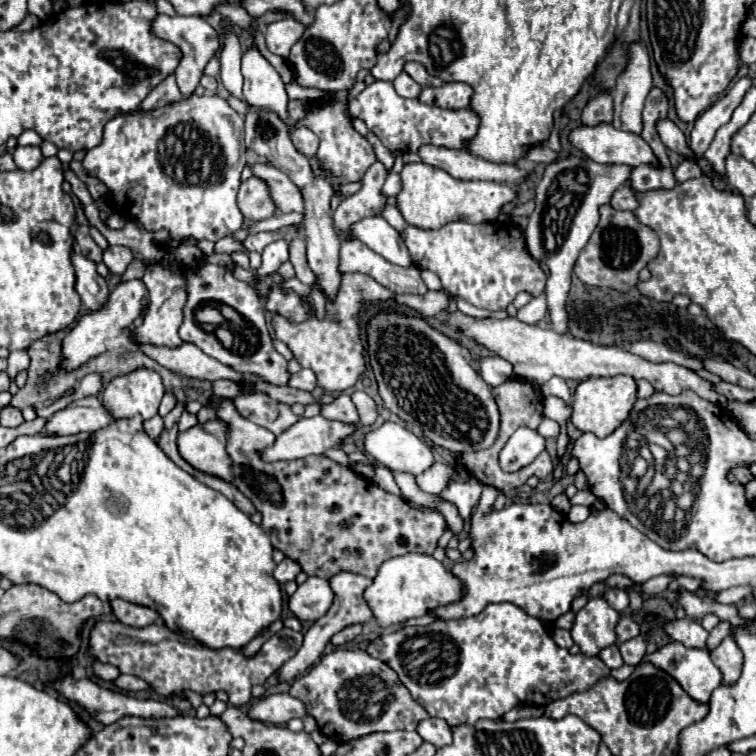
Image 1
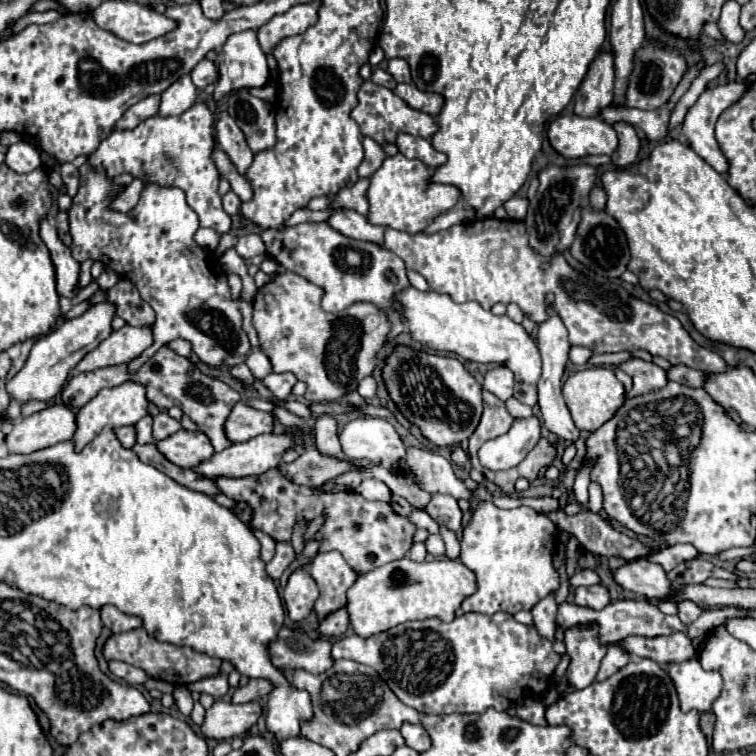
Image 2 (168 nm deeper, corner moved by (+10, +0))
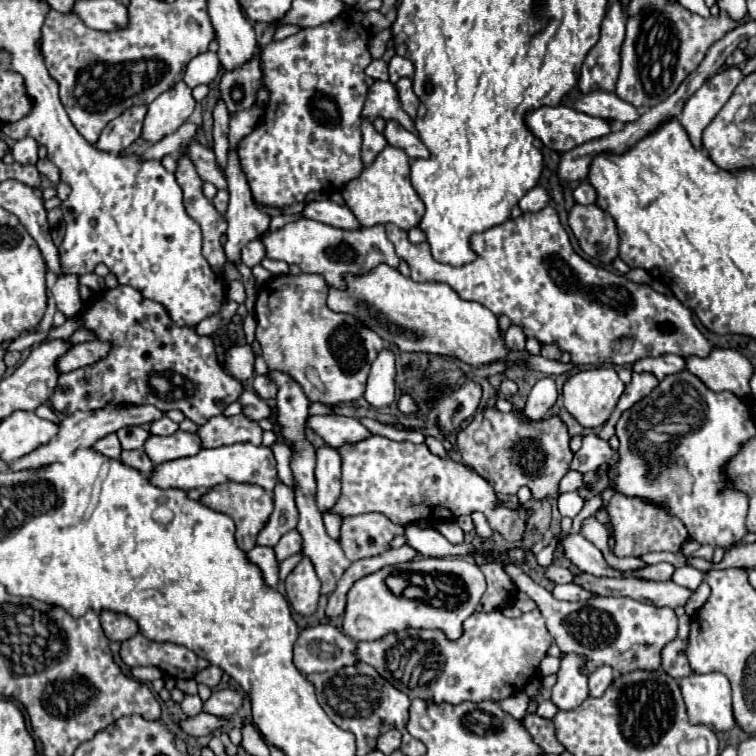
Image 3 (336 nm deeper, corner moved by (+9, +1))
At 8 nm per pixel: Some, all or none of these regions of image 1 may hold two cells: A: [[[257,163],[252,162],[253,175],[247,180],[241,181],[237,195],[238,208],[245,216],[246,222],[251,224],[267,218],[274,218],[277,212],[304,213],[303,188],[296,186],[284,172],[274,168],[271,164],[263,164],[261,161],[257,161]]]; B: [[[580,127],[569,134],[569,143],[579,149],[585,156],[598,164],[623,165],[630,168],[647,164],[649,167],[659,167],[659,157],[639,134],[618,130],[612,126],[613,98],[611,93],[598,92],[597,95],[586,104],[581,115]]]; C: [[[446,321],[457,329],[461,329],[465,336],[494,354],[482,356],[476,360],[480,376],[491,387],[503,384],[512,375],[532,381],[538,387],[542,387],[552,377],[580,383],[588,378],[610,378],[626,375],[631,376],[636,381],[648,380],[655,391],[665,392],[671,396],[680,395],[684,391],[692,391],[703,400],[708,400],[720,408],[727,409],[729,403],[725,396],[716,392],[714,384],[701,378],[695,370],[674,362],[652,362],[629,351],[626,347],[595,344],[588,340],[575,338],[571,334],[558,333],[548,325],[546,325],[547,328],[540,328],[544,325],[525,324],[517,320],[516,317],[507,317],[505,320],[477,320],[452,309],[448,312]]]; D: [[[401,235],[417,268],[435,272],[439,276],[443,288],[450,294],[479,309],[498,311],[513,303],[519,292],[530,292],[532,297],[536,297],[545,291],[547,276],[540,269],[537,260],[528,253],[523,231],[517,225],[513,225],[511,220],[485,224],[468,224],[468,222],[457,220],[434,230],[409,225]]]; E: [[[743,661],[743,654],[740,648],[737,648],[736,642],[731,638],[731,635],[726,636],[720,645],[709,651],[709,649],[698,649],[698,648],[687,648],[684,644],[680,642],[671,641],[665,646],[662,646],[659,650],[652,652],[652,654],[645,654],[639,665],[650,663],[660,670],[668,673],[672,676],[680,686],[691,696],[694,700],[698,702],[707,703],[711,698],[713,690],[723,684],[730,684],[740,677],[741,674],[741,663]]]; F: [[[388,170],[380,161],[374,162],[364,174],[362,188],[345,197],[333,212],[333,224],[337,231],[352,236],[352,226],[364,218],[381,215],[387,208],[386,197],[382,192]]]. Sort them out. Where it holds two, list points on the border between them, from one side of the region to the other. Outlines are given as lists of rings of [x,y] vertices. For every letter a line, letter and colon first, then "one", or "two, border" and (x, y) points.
A: two, border (253, 175), (260, 177), (265, 182), (277, 211)
B: two, border (610, 123), (603, 122), (592, 126), (582, 125)
C: two, border (494, 355), (497, 354), (503, 357), (512, 366), (515, 374)
D: one
E: two, border (710, 651), (711, 661), (719, 669), (723, 682)
F: one

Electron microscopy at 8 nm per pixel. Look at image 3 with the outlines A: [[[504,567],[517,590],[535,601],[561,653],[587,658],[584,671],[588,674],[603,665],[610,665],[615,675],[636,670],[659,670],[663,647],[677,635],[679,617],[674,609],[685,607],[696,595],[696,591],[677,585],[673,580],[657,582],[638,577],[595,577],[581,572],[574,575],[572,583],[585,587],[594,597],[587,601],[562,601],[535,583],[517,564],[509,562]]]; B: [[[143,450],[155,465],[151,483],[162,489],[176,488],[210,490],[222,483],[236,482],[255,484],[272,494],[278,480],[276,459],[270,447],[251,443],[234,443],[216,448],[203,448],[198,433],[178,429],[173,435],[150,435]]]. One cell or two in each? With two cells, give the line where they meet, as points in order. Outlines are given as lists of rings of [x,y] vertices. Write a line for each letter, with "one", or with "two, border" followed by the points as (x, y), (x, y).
A: two, border (594, 596), (628, 596), (656, 606), (669, 606), (673, 610)
B: two, border (203, 448), (190, 456), (173, 458), (155, 466)

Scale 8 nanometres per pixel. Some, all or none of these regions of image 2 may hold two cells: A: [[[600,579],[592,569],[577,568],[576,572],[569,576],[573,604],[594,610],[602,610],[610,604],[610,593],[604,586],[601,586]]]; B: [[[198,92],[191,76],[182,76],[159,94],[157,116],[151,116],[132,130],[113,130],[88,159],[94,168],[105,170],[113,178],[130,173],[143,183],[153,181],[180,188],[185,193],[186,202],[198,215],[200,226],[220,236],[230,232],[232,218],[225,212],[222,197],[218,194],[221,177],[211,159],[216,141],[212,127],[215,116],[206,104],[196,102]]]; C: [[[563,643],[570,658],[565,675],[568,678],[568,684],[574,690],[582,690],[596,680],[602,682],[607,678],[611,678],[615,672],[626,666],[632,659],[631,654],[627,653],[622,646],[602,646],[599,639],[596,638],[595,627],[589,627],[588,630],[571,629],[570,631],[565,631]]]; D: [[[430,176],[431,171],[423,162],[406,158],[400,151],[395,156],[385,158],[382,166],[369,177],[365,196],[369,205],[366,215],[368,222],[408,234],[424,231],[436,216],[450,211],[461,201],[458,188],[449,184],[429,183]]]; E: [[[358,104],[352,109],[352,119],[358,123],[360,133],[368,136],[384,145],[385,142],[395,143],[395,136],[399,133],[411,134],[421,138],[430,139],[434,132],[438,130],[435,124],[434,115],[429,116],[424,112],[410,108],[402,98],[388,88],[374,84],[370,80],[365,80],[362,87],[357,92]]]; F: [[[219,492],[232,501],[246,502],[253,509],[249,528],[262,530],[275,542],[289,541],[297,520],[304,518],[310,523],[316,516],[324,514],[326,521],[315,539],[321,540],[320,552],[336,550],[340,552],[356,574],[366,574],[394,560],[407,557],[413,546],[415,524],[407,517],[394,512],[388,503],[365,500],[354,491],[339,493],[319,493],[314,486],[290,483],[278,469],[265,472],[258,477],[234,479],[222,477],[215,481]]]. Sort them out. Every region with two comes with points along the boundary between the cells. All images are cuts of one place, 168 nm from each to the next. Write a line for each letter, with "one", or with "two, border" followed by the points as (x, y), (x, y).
A: two, border (600, 584), (580, 585), (572, 588)
B: two, border (196, 103), (193, 103), (178, 115), (157, 116)
C: two, border (607, 647), (595, 675), (596, 679)
D: one
E: one
F: one

